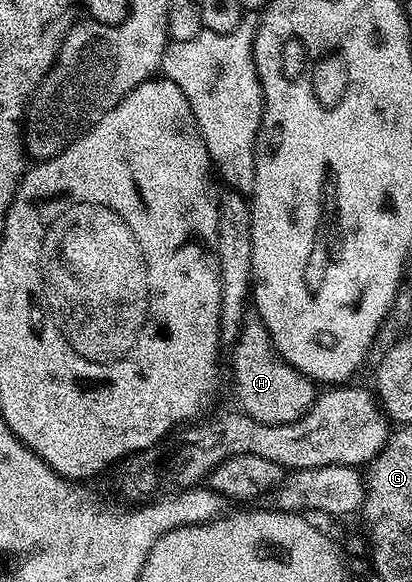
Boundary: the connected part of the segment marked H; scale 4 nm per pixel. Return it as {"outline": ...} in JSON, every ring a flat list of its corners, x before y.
{"outline":[[246,319,241,325,241,333,237,336,231,352,233,352,233,389,237,392,238,403,241,404,238,405,240,412,246,413,248,417,259,423,279,425,282,424,283,417,285,421,294,421,313,406,313,401,319,392,318,386,309,378,304,377,298,369,291,367,288,361,281,358,281,354,274,349,271,335,263,322]]}

